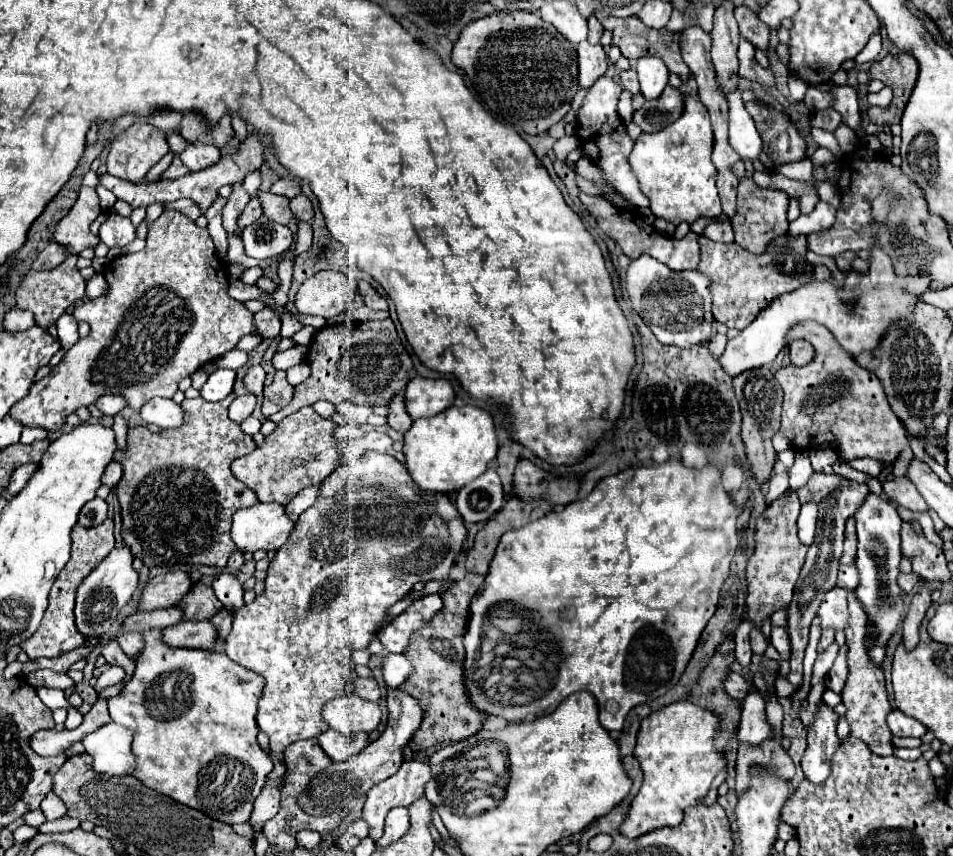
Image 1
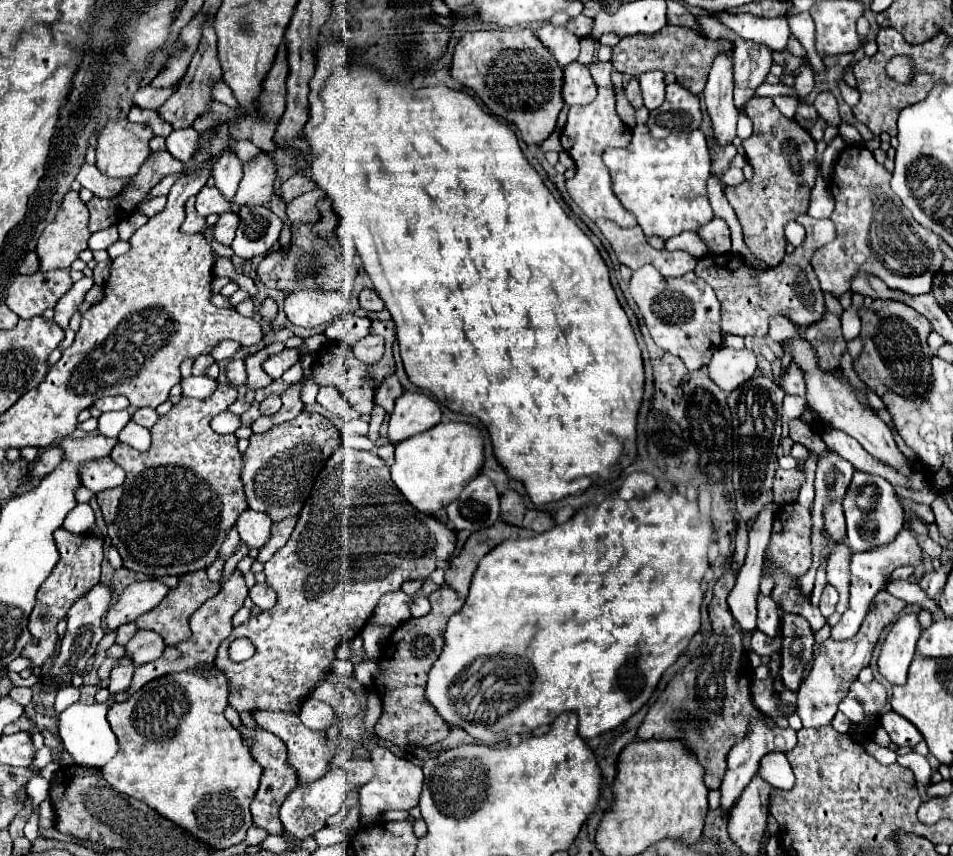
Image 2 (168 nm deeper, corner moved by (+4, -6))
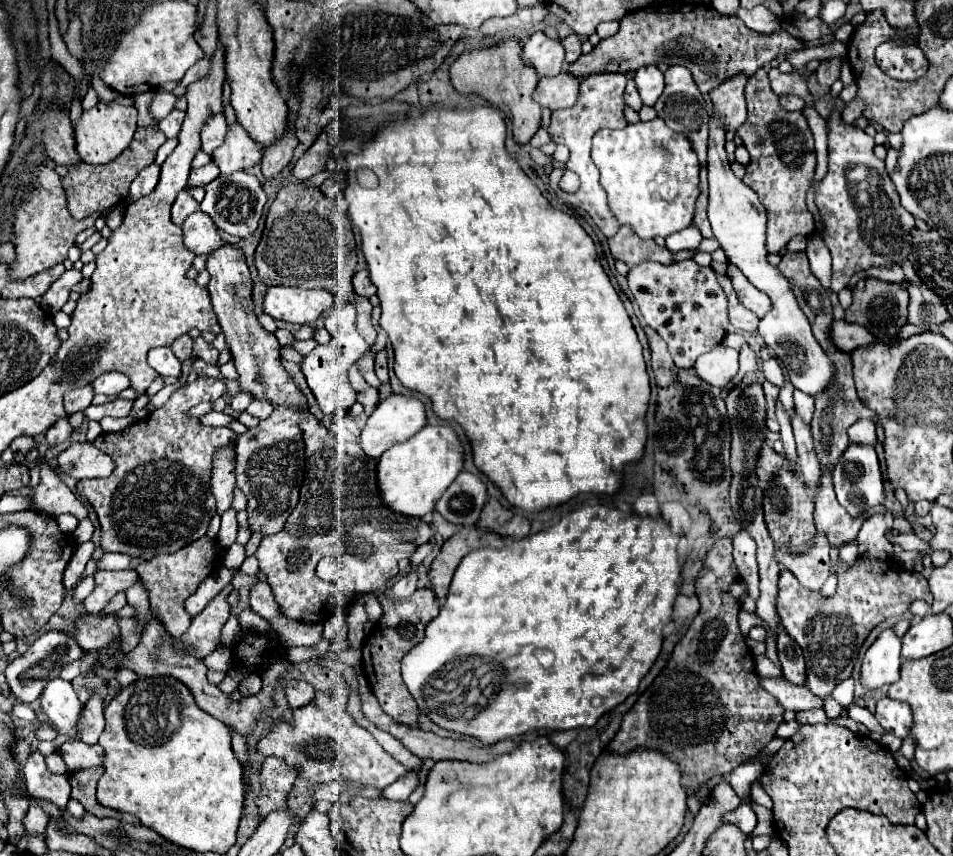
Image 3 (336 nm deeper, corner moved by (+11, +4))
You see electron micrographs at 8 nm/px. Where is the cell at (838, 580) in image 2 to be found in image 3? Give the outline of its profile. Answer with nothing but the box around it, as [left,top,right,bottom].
[814,466,888,548]

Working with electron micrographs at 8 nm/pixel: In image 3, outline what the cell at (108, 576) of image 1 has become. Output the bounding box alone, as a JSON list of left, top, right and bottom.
[4,632,82,704]

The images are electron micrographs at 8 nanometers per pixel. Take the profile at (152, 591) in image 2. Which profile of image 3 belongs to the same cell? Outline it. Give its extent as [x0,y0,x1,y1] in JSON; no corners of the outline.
[84,570,138,612]

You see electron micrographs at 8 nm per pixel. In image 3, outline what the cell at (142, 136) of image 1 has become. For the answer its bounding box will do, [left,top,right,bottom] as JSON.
[74,102,136,164]

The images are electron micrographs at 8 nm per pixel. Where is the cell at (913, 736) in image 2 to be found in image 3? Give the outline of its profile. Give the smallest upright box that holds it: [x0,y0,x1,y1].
[876,698,912,738]

